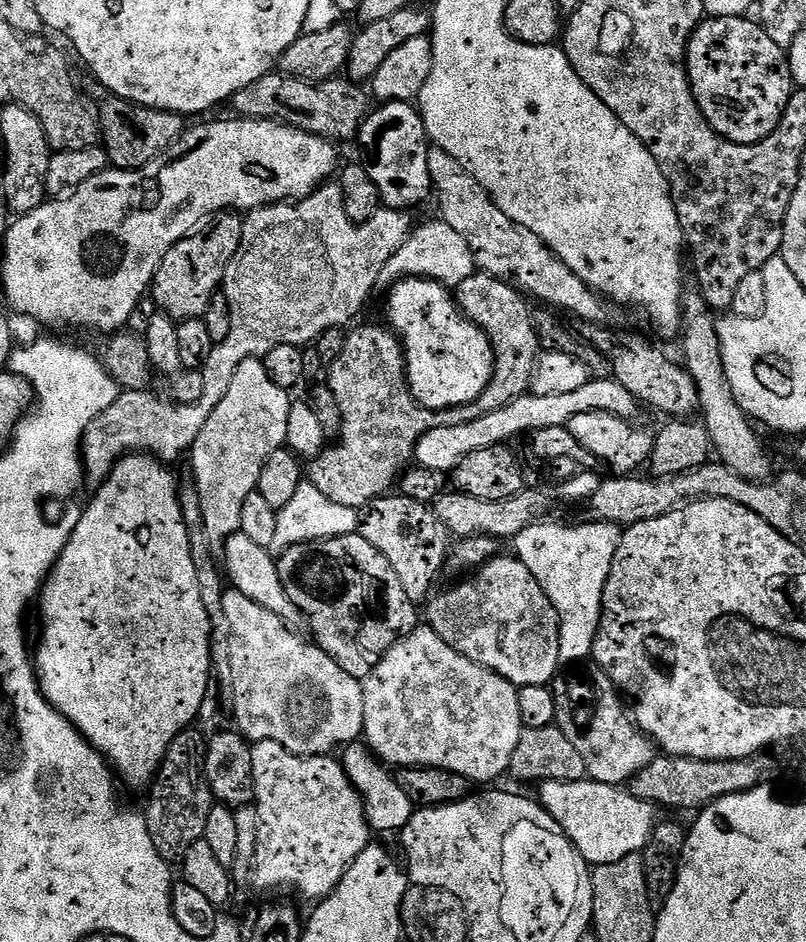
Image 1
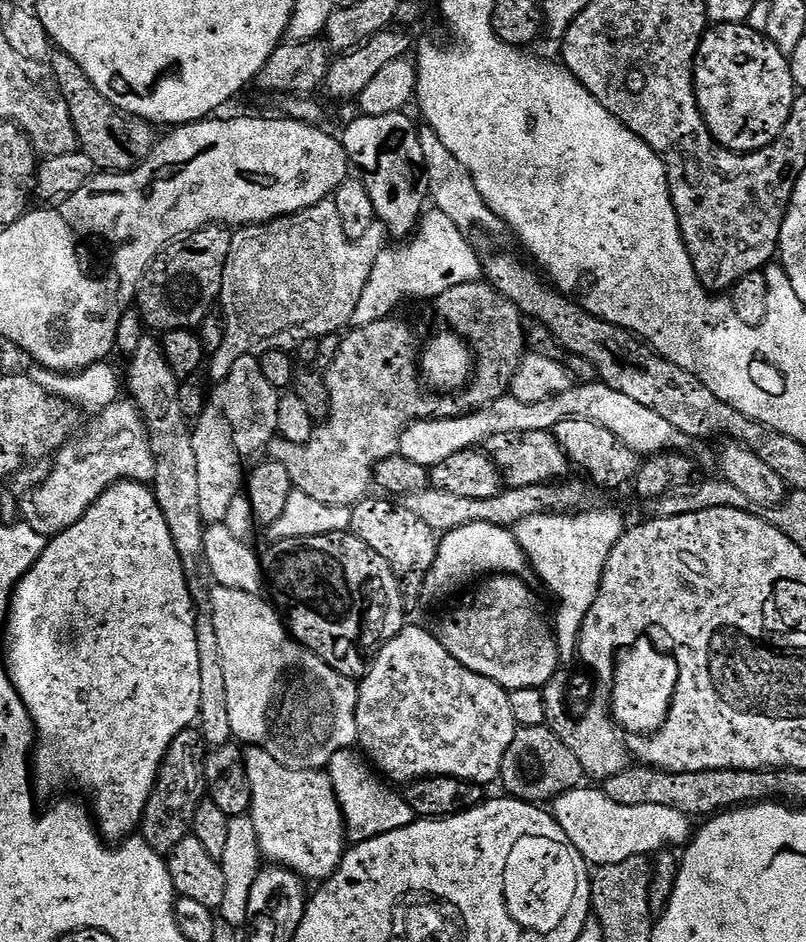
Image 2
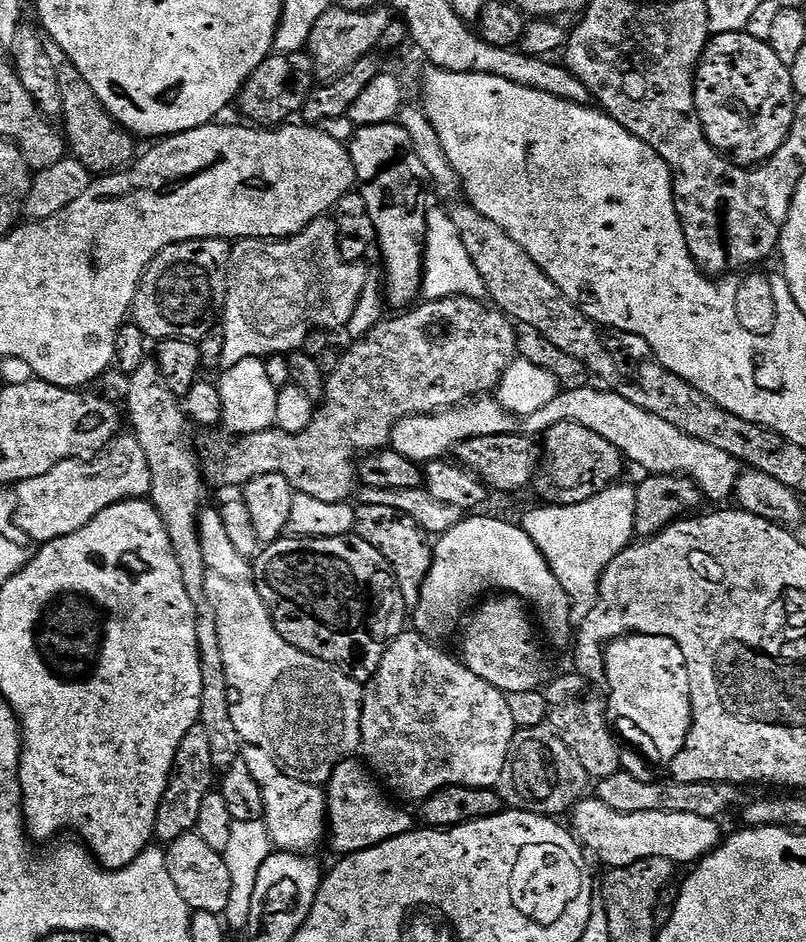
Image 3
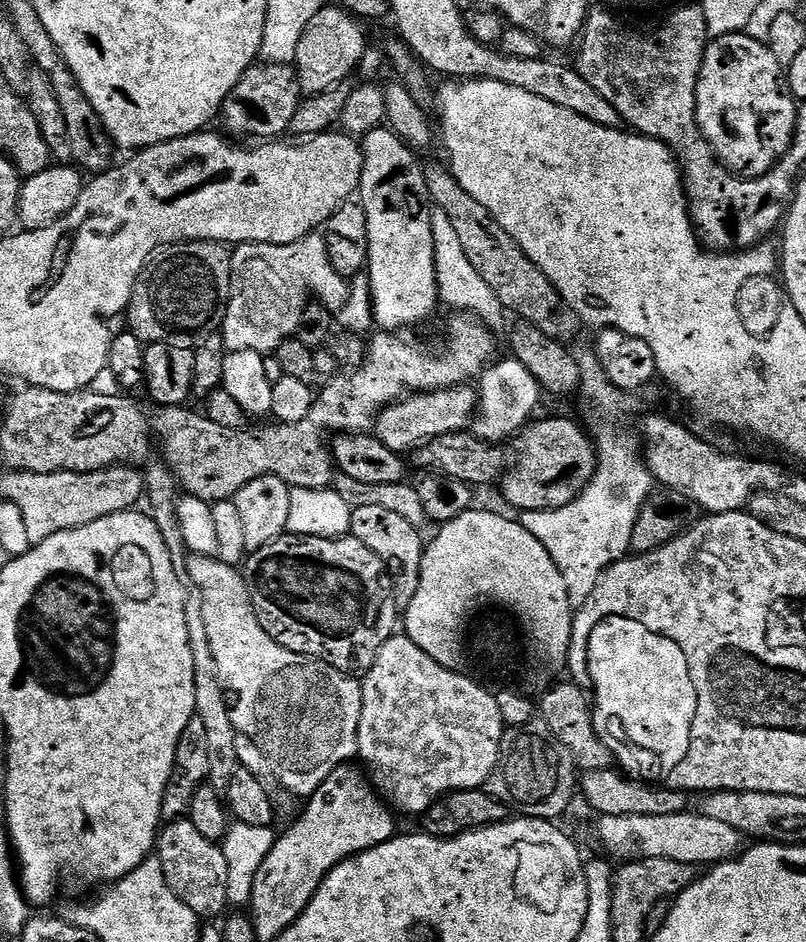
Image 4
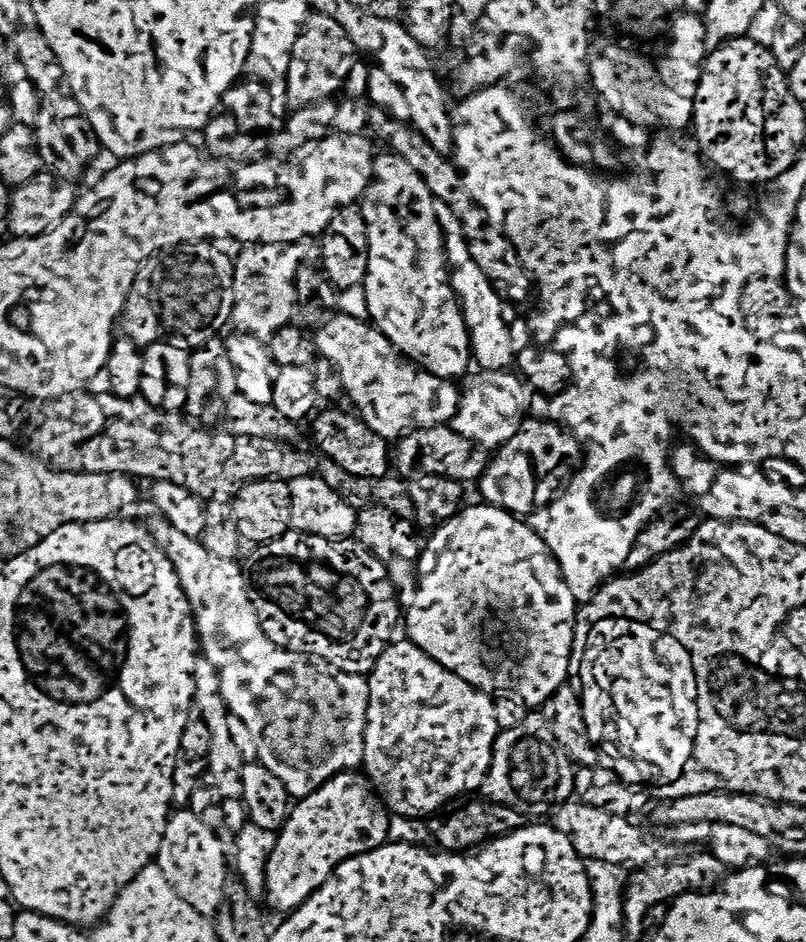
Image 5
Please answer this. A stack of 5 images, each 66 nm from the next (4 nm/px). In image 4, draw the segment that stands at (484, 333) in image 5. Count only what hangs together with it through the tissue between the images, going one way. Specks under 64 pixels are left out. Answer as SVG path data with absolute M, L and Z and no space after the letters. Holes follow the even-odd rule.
M433 209L431 229L434 230L435 276L441 303L456 308L452 310L476 317L494 330L499 329L498 326L503 324L504 316L506 317L506 309L495 297L494 290L490 289L490 286L479 277L478 270L471 265L455 227L442 210Z

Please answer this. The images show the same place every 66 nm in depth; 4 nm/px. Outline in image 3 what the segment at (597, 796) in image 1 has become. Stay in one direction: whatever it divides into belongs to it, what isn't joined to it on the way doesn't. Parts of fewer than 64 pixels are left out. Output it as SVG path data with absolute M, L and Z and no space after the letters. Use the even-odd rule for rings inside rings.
M585 798L572 809L570 819L570 828L577 841L591 855L593 852L602 863L608 864L604 866L609 869L630 866L642 858L666 858L674 866L692 866L722 843L719 823L710 818L698 818L698 814L622 814L618 810L610 810L610 806L601 800Z

